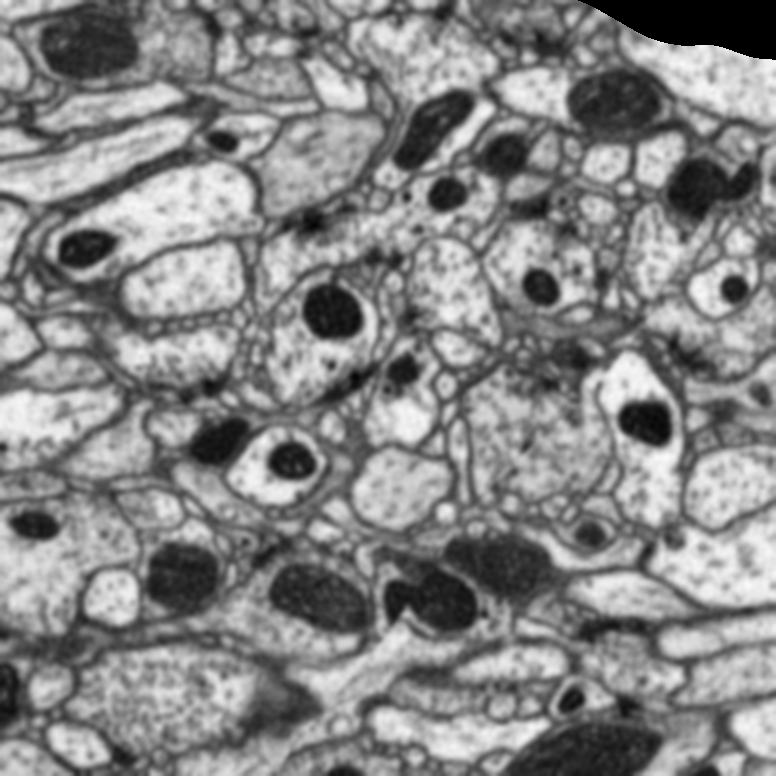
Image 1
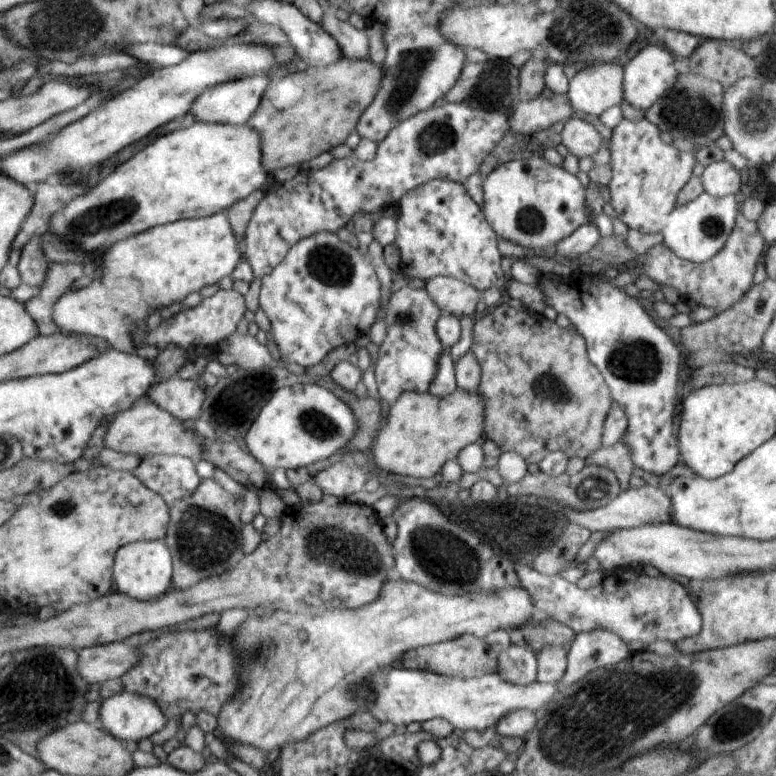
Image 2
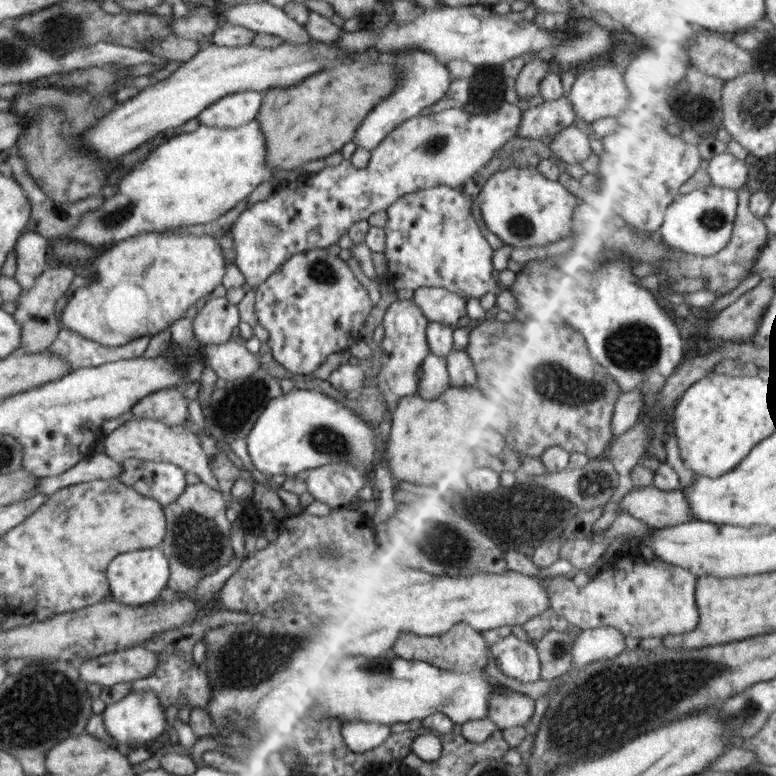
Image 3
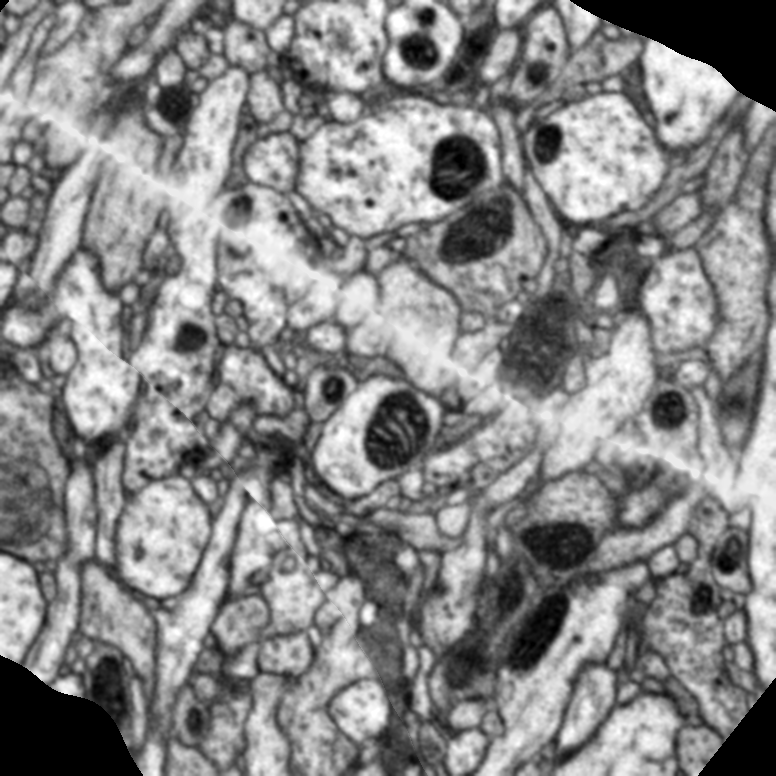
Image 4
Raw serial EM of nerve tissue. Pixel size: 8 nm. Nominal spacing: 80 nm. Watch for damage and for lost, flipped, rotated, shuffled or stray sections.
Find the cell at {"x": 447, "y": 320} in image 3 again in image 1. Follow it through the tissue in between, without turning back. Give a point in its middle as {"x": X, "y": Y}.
{"x": 458, "y": 351}

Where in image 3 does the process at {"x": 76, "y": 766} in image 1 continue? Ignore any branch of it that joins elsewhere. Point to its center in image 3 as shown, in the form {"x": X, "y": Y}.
{"x": 140, "y": 718}

